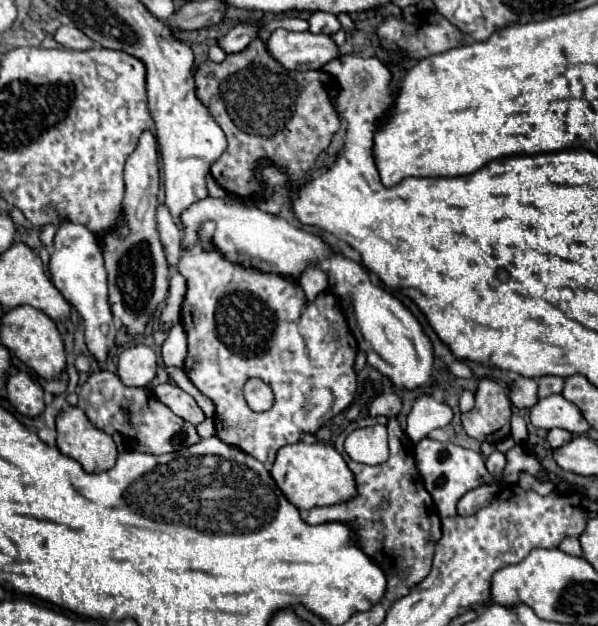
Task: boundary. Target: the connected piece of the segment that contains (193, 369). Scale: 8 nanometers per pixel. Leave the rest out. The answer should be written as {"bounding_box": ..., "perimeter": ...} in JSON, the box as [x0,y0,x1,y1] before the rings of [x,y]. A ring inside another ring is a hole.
{"bounding_box":[179,224,357,464],"perimeter":[[[205,224],[201,244],[185,250],[179,264],[179,272],[187,278],[181,322],[187,332],[189,352],[183,370],[187,372],[189,380],[213,400],[217,436],[225,444],[237,446],[245,454],[273,464],[279,448],[297,444],[307,434],[315,434],[355,400],[357,374],[353,370],[353,362],[357,342],[347,328],[345,316],[337,308],[337,298],[331,292],[321,292],[315,302],[307,302],[301,286],[291,280],[229,264],[229,260],[225,260],[209,244],[209,236],[213,236],[213,224]],[[249,378],[261,378],[271,386],[275,404],[267,412],[251,412],[247,406],[243,386]]]}

